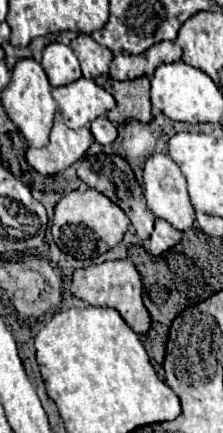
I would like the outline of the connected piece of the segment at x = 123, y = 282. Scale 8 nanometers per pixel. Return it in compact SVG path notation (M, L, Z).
M109 260L99 266L89 266L89 268L77 270L73 274L71 292L73 292L73 296L81 298L89 306L115 308L121 314L121 318L131 326L131 330L137 334L145 334L151 328L151 316L149 316L147 308L143 306L143 298L141 298L141 294L143 294L141 276L135 270L131 260Z

